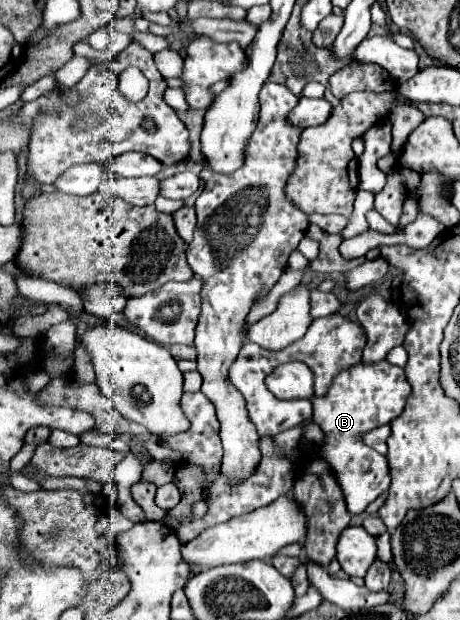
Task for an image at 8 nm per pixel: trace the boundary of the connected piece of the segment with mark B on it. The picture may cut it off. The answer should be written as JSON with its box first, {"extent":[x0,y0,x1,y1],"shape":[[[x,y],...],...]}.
{"extent":[313,363,411,515],"shape":[[[359,363],[341,371],[325,397],[313,399],[313,421],[325,433],[321,443],[327,443],[327,463],[337,479],[351,515],[361,515],[365,507],[375,501],[389,487],[387,459],[363,443],[365,429],[391,423],[401,415],[405,401],[411,393],[403,367],[381,363]]]}

